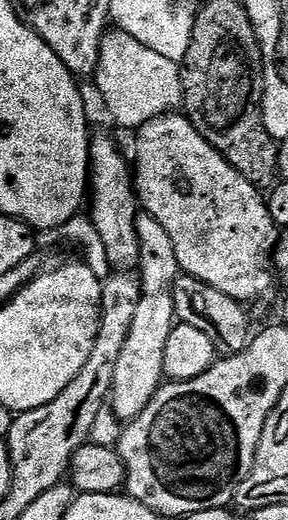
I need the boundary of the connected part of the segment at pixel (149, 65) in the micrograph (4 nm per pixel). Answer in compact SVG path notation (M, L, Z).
M121 30L107 31L102 37L97 80L98 84L93 84L93 79L86 78L78 85L80 98L86 107L86 122L90 126L106 124L111 116L120 127L137 130L149 120L173 113L184 104L180 64L156 54Z

